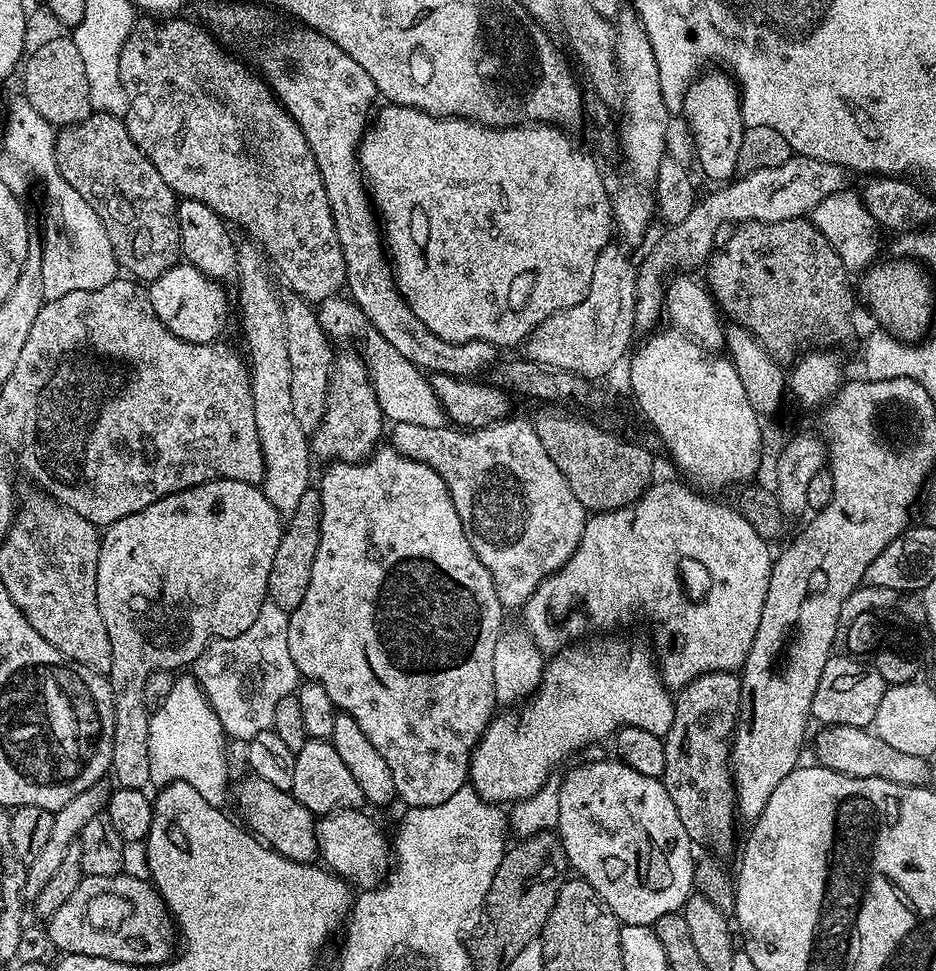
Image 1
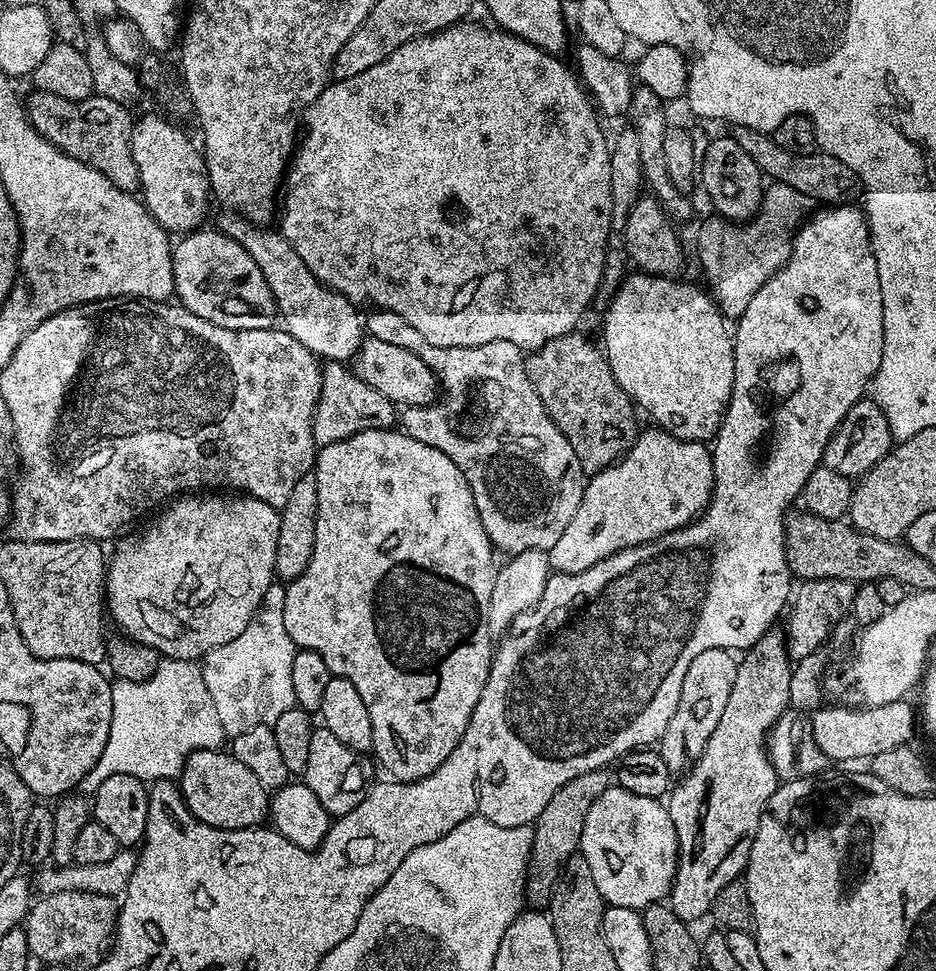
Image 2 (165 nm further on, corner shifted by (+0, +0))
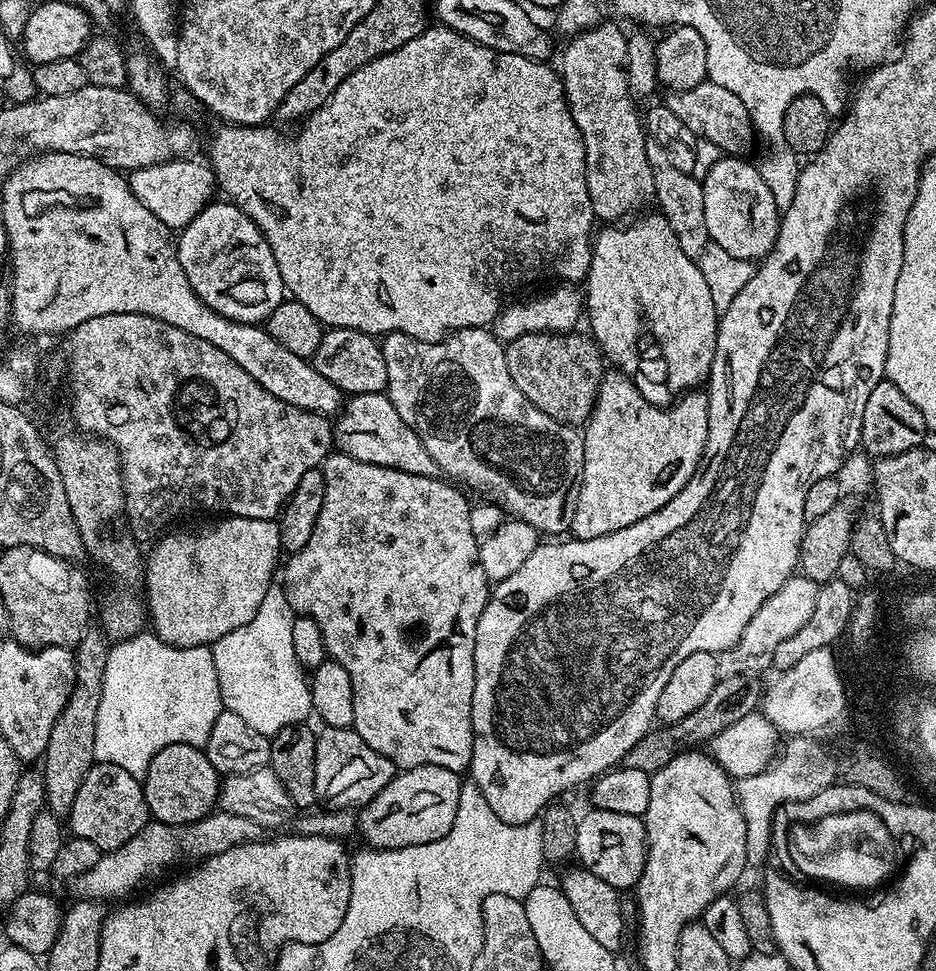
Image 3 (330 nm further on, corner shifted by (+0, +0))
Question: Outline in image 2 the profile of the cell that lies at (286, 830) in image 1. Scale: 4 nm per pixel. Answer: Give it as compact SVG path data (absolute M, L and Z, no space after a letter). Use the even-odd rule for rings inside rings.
M207 748L192 752L178 772L178 787L184 805L206 826L238 830L263 825L270 816L270 792L256 774L244 766L231 751Z

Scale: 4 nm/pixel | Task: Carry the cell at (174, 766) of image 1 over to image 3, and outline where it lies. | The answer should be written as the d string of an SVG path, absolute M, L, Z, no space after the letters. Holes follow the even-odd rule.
M145 630L129 640L122 640L109 647L106 658L106 670L102 674L102 698L98 702L98 714L94 726L94 754L101 764L122 766L126 774L142 778L158 750L166 746L189 744L195 748L204 748L210 738L220 712L225 711L222 694L218 686L218 670L209 667L205 676L195 680L192 677L191 648L175 648L162 642L156 633ZM188 720L196 728L188 728Z

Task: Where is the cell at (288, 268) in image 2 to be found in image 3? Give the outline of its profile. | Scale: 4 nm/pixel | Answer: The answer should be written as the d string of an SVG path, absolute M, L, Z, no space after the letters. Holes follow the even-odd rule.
M169 158L158 164L151 164L145 168L138 168L135 172L127 177L127 182L132 187L133 194L138 198L138 202L142 202L142 206L146 206L146 210L150 210L150 214L154 214L154 218L158 218L158 222L162 222L170 230L182 230L198 213L203 211L208 204L213 203L212 188L217 187L216 176L212 173L211 167L207 163L192 160L193 158Z

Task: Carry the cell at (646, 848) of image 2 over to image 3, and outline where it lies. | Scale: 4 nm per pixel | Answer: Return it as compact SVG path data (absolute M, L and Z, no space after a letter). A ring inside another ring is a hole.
M592 808L578 820L576 856L579 863L602 882L617 890L635 889L648 857L648 839L644 821L639 816L614 814L614 810Z

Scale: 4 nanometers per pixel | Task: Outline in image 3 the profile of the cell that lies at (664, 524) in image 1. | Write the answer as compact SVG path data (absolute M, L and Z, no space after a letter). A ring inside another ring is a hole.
M619 370L605 371L598 386L592 417L583 425L582 435L584 473L570 532L577 540L589 540L614 534L626 526L634 526L634 522L654 514L654 510L662 510L662 506L666 506L666 502L682 491L686 482L690 482L704 459L708 437L707 391L693 390L681 395L671 406L659 408L642 398L626 373Z

